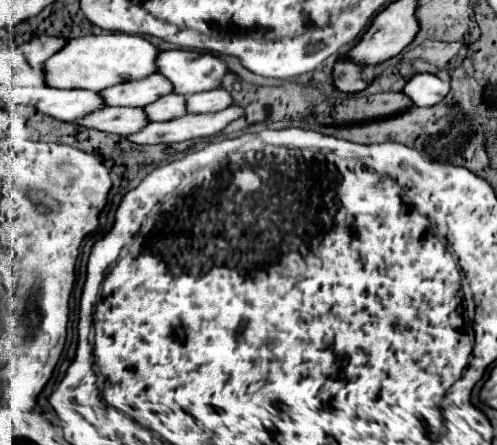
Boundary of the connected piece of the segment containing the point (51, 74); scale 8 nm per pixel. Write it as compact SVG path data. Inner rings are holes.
M126 33L86 35L86 37L70 39L56 55L52 55L42 65L42 71L46 71L48 87L102 91L106 87L132 79L142 79L156 73L156 65L154 65L156 55L158 49L140 35L126 35Z

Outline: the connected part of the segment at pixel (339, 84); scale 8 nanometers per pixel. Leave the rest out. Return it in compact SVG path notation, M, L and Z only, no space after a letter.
M336 61L334 65L334 87L342 93L358 93L366 87L366 83L362 81L362 71L364 67L354 65L350 61Z

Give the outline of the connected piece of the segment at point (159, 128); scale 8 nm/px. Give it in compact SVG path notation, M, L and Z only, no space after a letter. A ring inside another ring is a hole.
M230 105L224 111L218 113L206 113L206 115L192 115L186 113L180 119L172 119L166 123L148 123L142 131L128 135L136 145L156 145L156 143L180 143L188 139L202 139L218 135L230 121L238 119L242 115L242 107Z

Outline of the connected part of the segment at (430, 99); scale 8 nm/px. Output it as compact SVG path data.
M432 73L414 75L402 89L402 93L408 95L416 107L436 105L446 97L448 91L450 91L450 85Z

